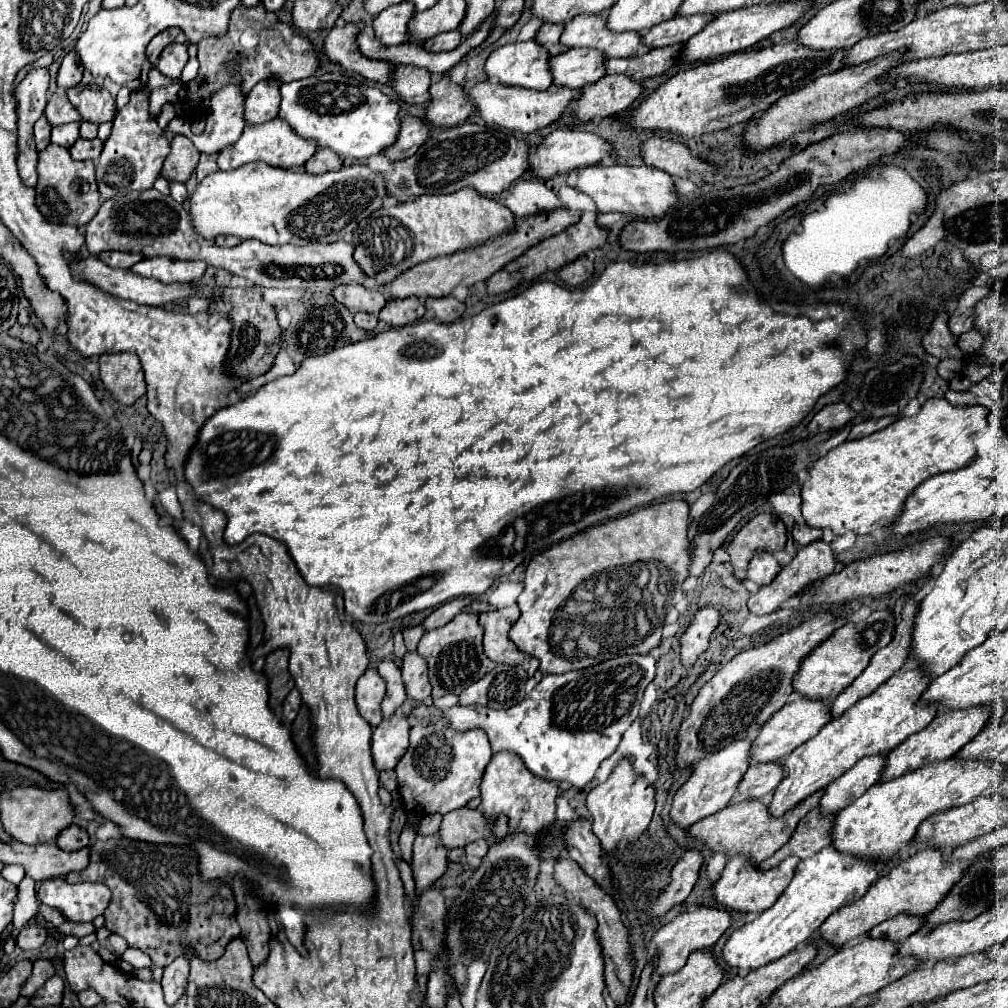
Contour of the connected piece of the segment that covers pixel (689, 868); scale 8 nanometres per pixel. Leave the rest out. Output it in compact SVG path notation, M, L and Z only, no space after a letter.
M687 850L685 852L681 862L677 862L673 872L671 872L673 880L667 886L667 890L661 896L653 898L653 902L649 904L651 916L663 916L671 906L685 902L693 884L699 878L701 864L703 864L703 856L701 856L699 850Z

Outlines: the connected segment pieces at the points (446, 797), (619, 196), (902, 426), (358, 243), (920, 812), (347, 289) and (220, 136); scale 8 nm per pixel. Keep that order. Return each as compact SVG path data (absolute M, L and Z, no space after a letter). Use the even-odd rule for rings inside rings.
M445 720L421 722L411 728L409 750L395 766L399 794L409 812L447 814L479 796L481 776L491 760L491 746L483 730L451 730Z
M585 166L573 170L577 174L577 190L591 196L597 204L599 212L625 212L641 218L661 218L671 206L677 204L677 194L673 188L673 180L667 172L651 168L651 166Z
M931 398L925 402L919 414L915 416L903 416L889 424L887 428L863 436L859 440L847 440L833 448L827 456L815 460L815 464L809 470L809 478L801 484L801 512L811 528L831 528L833 534L871 534L879 528L889 528L895 518L901 514L905 498L919 486L923 480L927 480L933 474L939 472L951 472L957 468L967 466L975 454L978 453L979 442L1001 434L999 428L999 416L993 414L985 406L963 406L955 408L943 398Z
M463 188L459 192L447 196L419 196L415 202L403 202L391 208L379 208L371 216L367 216L353 230L353 246L355 246L355 262L359 262L363 274L375 280L377 286L385 286L395 280L395 276L413 268L423 260L431 260L437 256L449 256L457 250L465 250L469 246L483 244L497 234L509 230L513 226L513 214L497 200L485 198L471 188ZM403 248L401 262L393 264L393 252Z
M947 758L927 764L919 770L903 774L893 780L871 786L863 796L853 800L843 812L839 812L833 826L833 846L841 852L849 852L863 858L885 860L891 864L899 860L901 848L905 848L919 824L935 812L943 812L961 804L969 804L975 796L981 796L995 780L1005 778L1005 766L995 760L961 760Z
M337 286L335 290L331 290L331 296L347 306L349 310L359 310L359 312L369 312L369 314L377 314L383 306L385 306L385 298L379 290L369 290L365 286Z
M235 82L231 84L225 84L221 90L217 90L215 94L211 94L211 100L209 100L209 116L207 116L207 126L203 130L203 134L194 135L190 130L189 123L184 123L184 118L173 118L166 129L169 129L176 134L182 134L188 137L199 152L205 152L205 154L211 154L211 152L219 152L223 150L225 146L233 144L243 128L245 128L245 118L243 118L243 112L245 112L245 96L243 96L243 90L239 90L239 86L235 86ZM183 122L183 123L180 123Z

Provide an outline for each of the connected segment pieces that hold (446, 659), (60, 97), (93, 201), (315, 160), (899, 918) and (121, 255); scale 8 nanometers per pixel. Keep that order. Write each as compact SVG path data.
M471 612L457 614L447 626L425 632L425 636L419 640L417 652L429 664L433 698L445 696L449 692L461 694L471 682L483 678L483 674L495 668L495 664L483 654L483 628L479 626L479 616Z
M57 90L55 94L51 94L49 98L49 104L45 108L45 114L47 114L47 120L49 124L53 126L59 126L59 124L67 124L67 122L81 122L81 114L71 106L69 98L65 96L65 90Z
M49 144L43 152L39 152L39 182L37 190L37 206L51 220L59 224L85 226L99 210L99 190L95 182L95 164L91 160L71 160L71 154L63 146Z
M317 150L305 164L305 170L309 174L323 174L339 168L343 168L343 160L333 150Z
M897 914L895 918L889 918L887 922L875 926L871 930L871 938L889 938L893 942L903 942L921 928L919 922L923 922L923 918L925 916L911 918L911 914Z
M103 252L99 258L109 264L109 266L119 266L119 268L131 268L139 260L143 260L143 254L129 254L129 252Z

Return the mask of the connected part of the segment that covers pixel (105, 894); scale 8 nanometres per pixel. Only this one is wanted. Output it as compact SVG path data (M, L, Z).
M63 878L43 880L37 896L41 904L57 908L67 922L93 922L111 902L111 890L103 884L69 884Z

